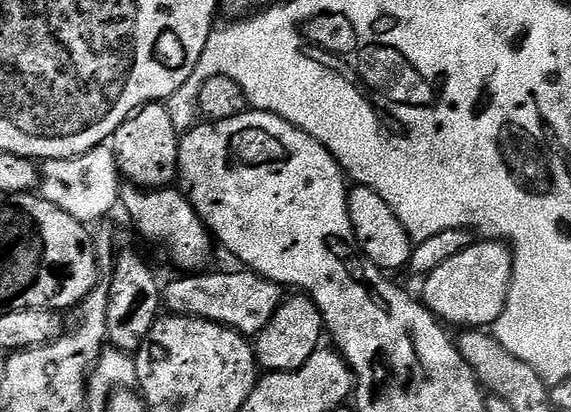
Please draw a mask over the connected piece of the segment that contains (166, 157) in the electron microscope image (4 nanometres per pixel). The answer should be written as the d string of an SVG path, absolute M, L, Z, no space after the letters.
M163 102L147 103L147 105L133 113L132 116L113 133L110 140L120 175L123 176L131 186L146 191L163 191L171 188L173 184L177 182L178 172L180 170L180 141L182 135L181 132L176 132L178 119L176 115L172 116L164 107L167 106L165 106Z

